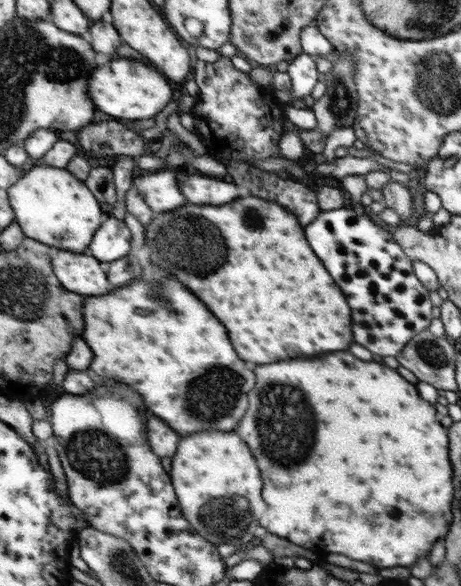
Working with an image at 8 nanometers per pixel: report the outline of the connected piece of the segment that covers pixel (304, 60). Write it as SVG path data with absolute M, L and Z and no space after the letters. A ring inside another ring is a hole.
M304 53L288 61L287 67L285 74L291 81L290 90L278 91L277 96L278 100L288 104L292 98L300 99L310 94L312 87L318 82L318 72L315 70L314 57Z

